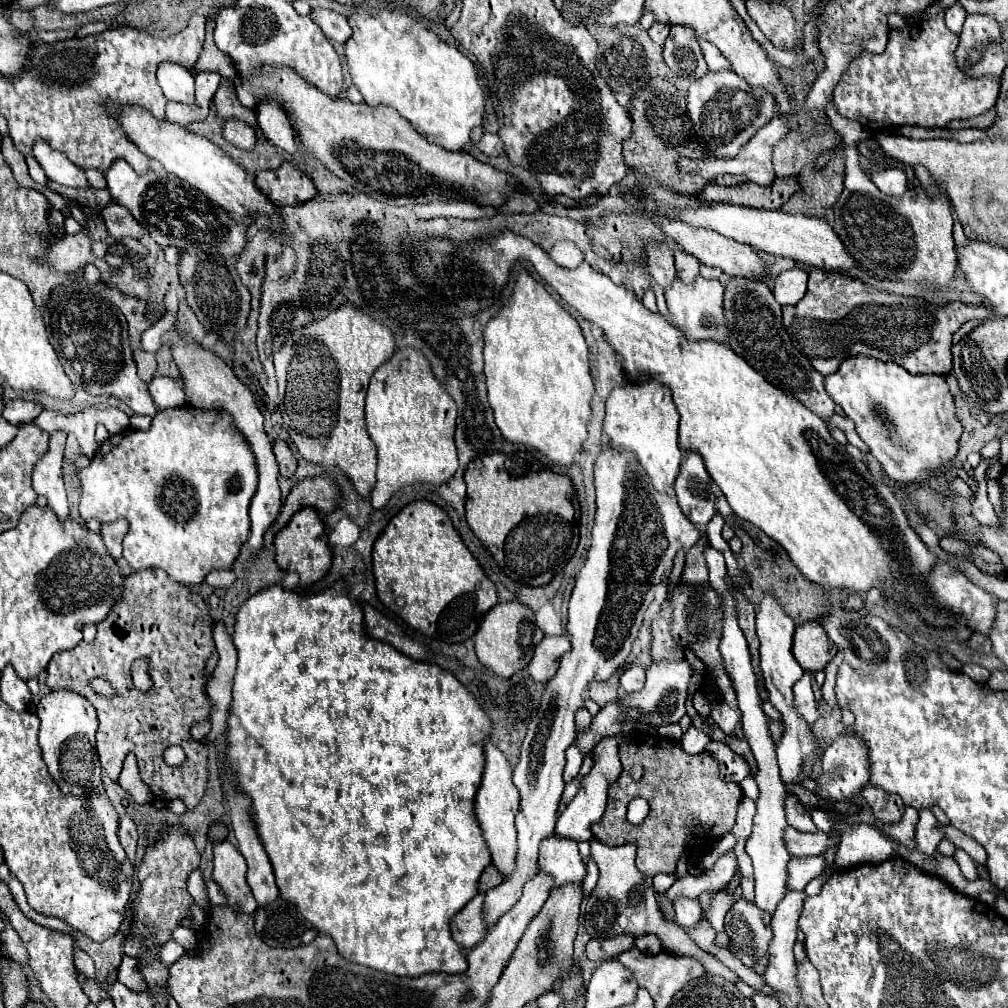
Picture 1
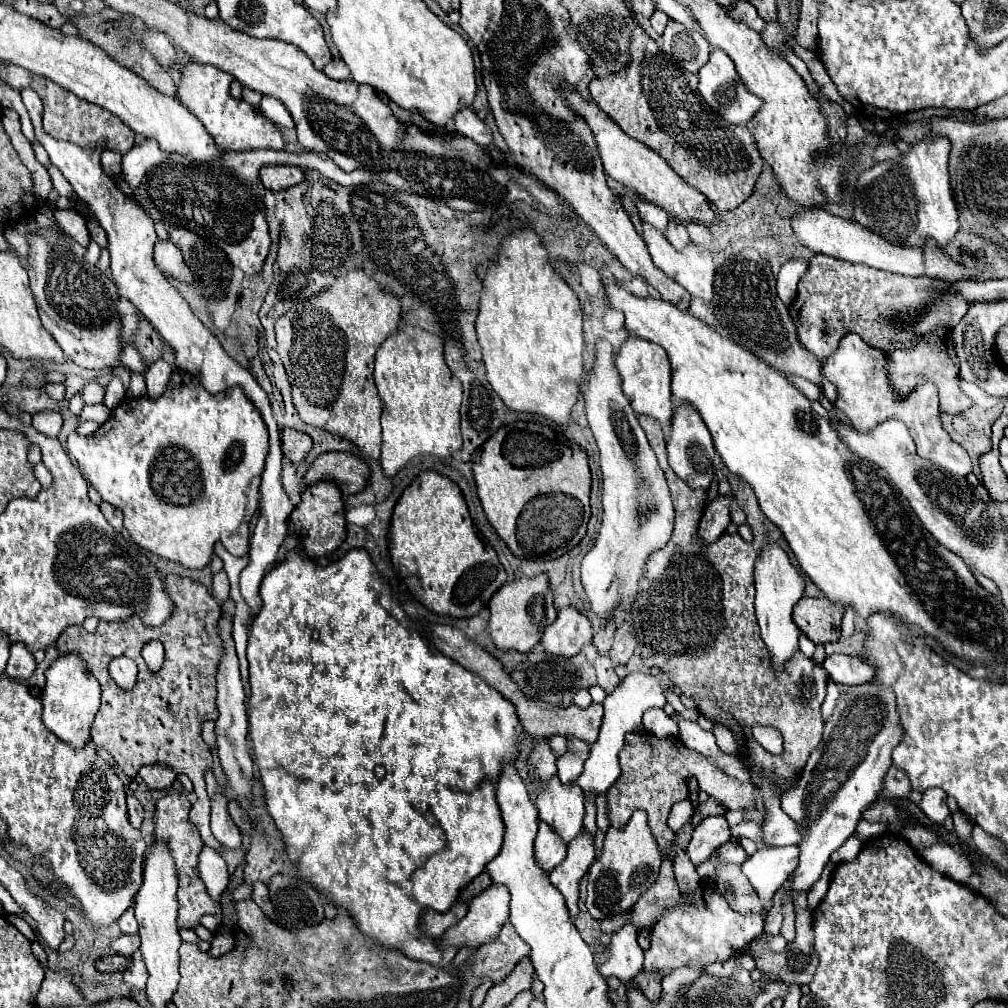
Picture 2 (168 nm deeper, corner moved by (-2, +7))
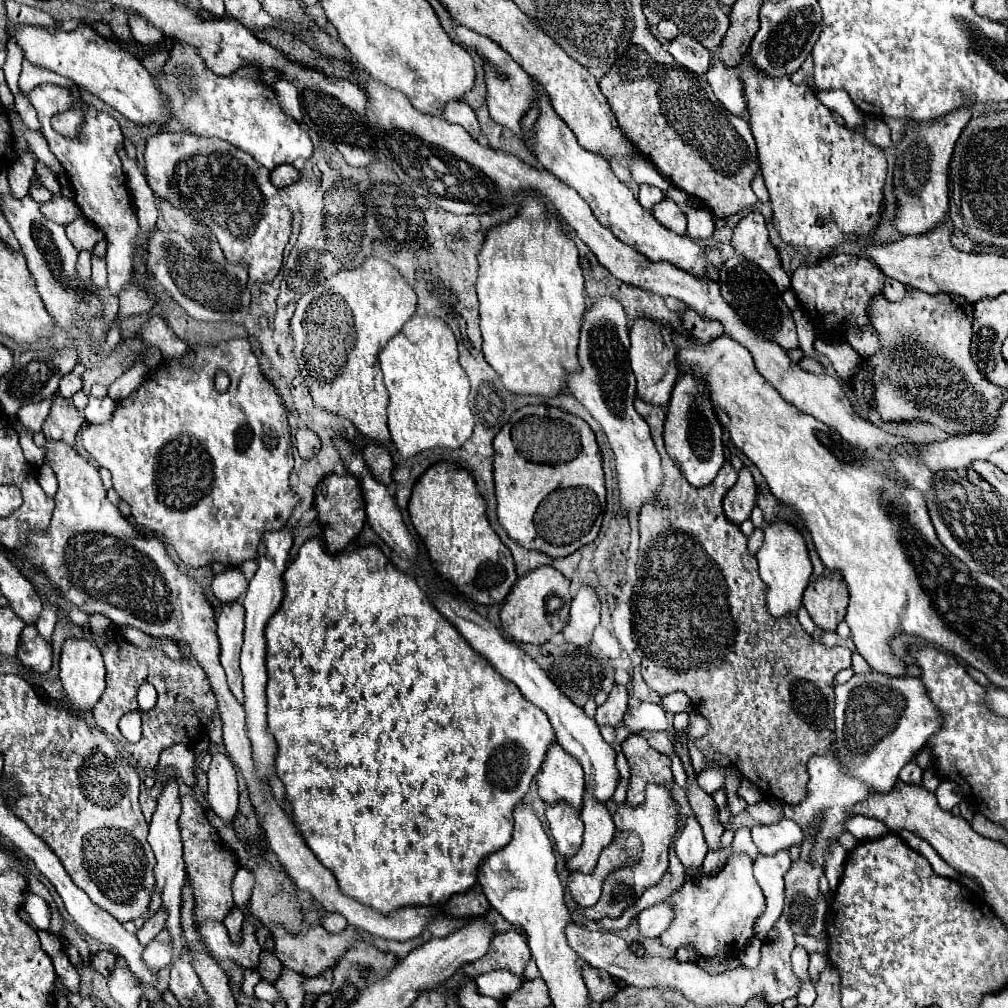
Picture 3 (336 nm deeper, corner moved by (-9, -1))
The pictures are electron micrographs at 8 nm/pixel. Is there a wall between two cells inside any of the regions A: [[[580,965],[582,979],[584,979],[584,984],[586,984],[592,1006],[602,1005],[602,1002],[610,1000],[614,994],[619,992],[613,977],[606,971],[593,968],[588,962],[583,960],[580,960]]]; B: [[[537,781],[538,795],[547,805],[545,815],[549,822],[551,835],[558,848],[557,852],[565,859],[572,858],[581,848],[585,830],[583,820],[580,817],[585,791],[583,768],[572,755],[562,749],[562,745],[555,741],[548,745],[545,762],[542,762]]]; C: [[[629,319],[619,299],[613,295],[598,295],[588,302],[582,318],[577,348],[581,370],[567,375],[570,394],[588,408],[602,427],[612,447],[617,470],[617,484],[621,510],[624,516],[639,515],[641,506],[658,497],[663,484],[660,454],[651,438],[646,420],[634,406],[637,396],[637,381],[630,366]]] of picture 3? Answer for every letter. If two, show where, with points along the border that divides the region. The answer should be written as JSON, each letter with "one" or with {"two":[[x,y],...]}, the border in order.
{"A":"one","B":{"two":[[547,805],[562,800],[580,811]]},"C":"one"}

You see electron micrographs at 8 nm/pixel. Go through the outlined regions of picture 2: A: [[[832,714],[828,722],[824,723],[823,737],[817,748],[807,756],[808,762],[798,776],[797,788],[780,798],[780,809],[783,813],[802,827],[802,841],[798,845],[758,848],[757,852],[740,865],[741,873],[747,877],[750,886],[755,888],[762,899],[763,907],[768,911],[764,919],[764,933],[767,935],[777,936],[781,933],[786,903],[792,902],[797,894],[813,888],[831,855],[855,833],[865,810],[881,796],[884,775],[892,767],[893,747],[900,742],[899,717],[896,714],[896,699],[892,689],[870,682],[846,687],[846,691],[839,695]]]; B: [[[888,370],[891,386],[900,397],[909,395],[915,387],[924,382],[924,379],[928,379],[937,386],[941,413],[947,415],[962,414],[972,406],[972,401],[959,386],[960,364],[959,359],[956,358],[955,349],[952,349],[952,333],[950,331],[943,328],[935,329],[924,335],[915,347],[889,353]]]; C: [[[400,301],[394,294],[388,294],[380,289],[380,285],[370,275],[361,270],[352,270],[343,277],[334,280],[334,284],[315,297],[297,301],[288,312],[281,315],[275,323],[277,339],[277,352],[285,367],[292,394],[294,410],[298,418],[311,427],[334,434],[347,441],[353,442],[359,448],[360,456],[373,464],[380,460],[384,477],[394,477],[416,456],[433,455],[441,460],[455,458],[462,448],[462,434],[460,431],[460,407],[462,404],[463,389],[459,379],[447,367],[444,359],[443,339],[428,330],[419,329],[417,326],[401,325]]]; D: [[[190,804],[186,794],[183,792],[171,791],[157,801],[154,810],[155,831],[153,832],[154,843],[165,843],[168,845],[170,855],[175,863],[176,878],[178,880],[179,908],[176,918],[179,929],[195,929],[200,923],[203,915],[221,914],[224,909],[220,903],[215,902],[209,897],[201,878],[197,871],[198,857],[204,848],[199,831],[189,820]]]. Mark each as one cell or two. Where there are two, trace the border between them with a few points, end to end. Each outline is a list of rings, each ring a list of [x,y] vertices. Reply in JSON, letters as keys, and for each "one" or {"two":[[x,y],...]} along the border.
{"A":{"two":[[798,844],[798,865],[772,896],[768,911]]},"B":"one","C":{"two":[[401,325],[376,350],[373,359],[373,381],[382,405],[379,419],[380,459]]},"D":"one"}

